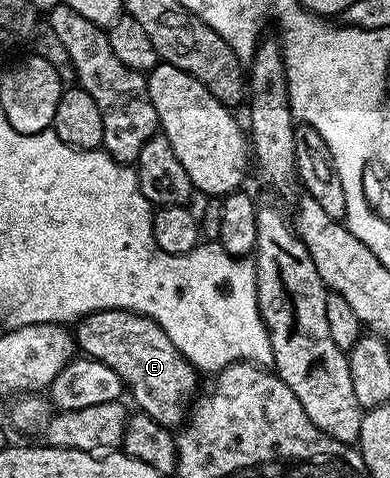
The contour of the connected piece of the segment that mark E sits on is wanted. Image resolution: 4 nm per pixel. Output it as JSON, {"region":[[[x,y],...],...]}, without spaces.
{"region":[[[93,311],[76,324],[75,343],[88,358],[103,361],[119,373],[124,390],[133,394],[144,414],[163,425],[180,424],[186,418],[198,394],[199,372],[156,321],[135,311]]]}

